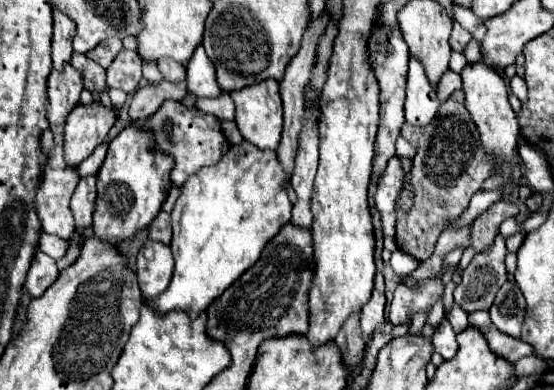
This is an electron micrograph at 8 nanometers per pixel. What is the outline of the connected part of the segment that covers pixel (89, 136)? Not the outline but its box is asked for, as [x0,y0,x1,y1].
[63,103,115,167]

